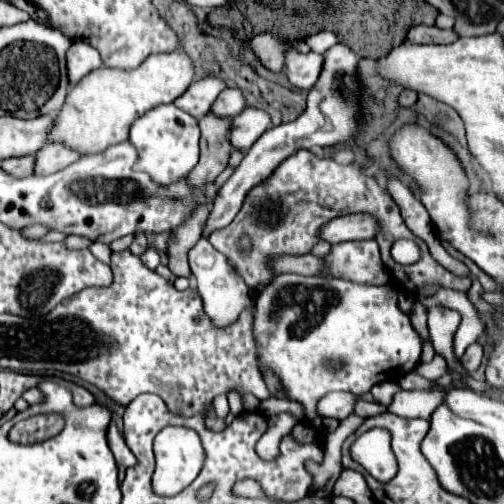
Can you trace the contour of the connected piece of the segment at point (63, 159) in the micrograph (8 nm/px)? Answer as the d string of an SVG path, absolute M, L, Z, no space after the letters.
M62 142L58 144L48 144L46 148L42 148L42 152L36 154L36 172L34 174L52 174L58 172L70 164L74 164L76 160L80 160L82 154Z

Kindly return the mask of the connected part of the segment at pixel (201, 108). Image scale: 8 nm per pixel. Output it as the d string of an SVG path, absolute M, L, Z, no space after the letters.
M204 76L200 80L196 80L182 98L174 100L174 104L182 110L186 110L188 114L192 114L194 118L202 118L204 114L210 112L212 104L216 102L218 94L226 88L226 82L220 76Z

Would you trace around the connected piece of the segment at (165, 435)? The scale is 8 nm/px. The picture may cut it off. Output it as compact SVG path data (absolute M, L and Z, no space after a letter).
M168 426L162 432L158 432L153 443L156 460L155 470L152 476L152 487L156 494L161 496L174 496L182 492L192 480L198 476L198 472L204 466L204 448L200 442L200 436L192 428L184 426Z

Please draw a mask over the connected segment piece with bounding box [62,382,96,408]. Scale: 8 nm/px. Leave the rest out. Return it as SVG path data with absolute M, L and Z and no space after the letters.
M62 382L62 384L74 392L74 404L76 404L78 408L86 408L86 406L94 406L94 404L96 404L94 396L92 396L84 386L78 386L78 384L74 384L74 382Z

